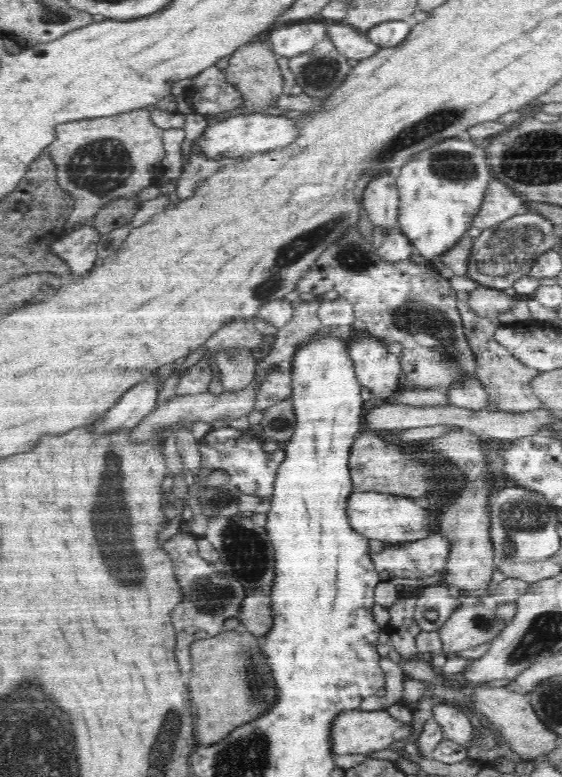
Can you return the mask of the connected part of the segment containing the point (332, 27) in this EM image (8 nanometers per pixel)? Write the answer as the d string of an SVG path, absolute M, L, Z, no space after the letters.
M326 21L324 27L326 27L326 34L334 44L338 54L348 59L364 60L364 58L374 56L381 49L369 37L356 31L352 25L338 21Z

